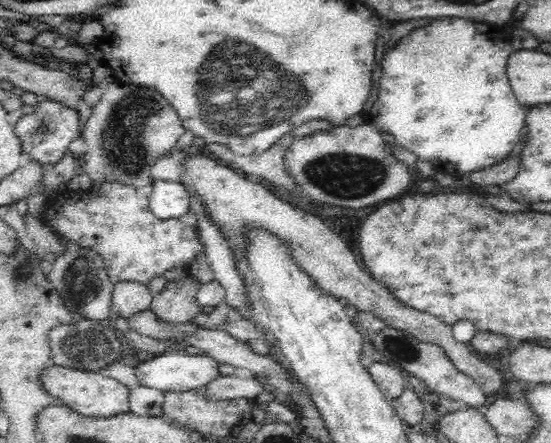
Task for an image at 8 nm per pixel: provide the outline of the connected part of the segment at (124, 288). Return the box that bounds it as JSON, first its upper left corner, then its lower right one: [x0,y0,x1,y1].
[112,281,153,317]

